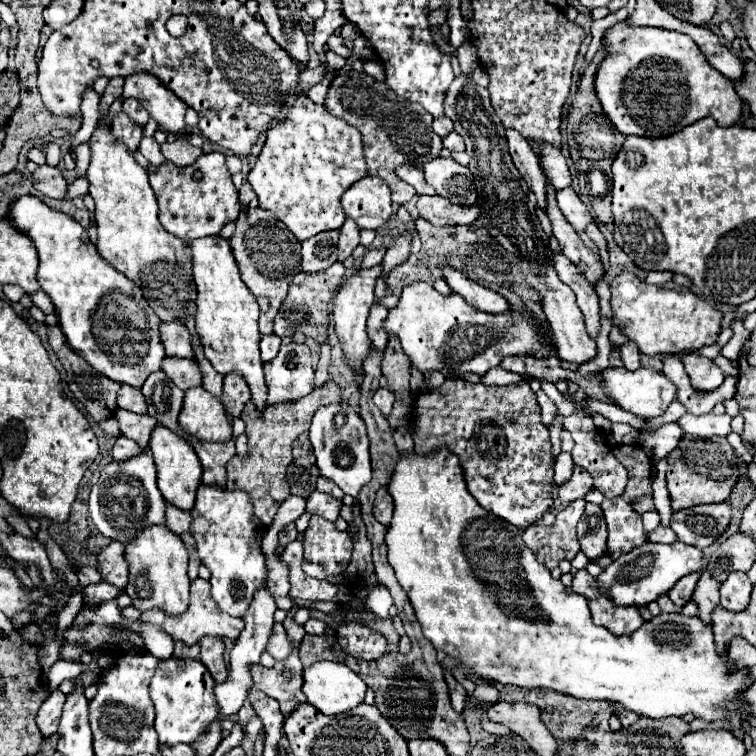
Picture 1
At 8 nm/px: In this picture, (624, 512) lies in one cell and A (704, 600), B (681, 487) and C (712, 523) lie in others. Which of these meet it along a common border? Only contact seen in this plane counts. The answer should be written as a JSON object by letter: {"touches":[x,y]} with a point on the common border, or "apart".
{"A":"apart","B":"apart","C":"apart"}

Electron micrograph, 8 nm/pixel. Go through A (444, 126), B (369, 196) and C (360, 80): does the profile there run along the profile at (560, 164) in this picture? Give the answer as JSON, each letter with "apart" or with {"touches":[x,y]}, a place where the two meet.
{"A":"apart","B":"apart","C":"apart"}

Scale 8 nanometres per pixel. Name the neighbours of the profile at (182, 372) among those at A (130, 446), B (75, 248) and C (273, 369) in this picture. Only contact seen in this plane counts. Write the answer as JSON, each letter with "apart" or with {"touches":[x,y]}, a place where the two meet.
{"A":"apart","B":{"touches":[161,363]},"C":"apart"}

